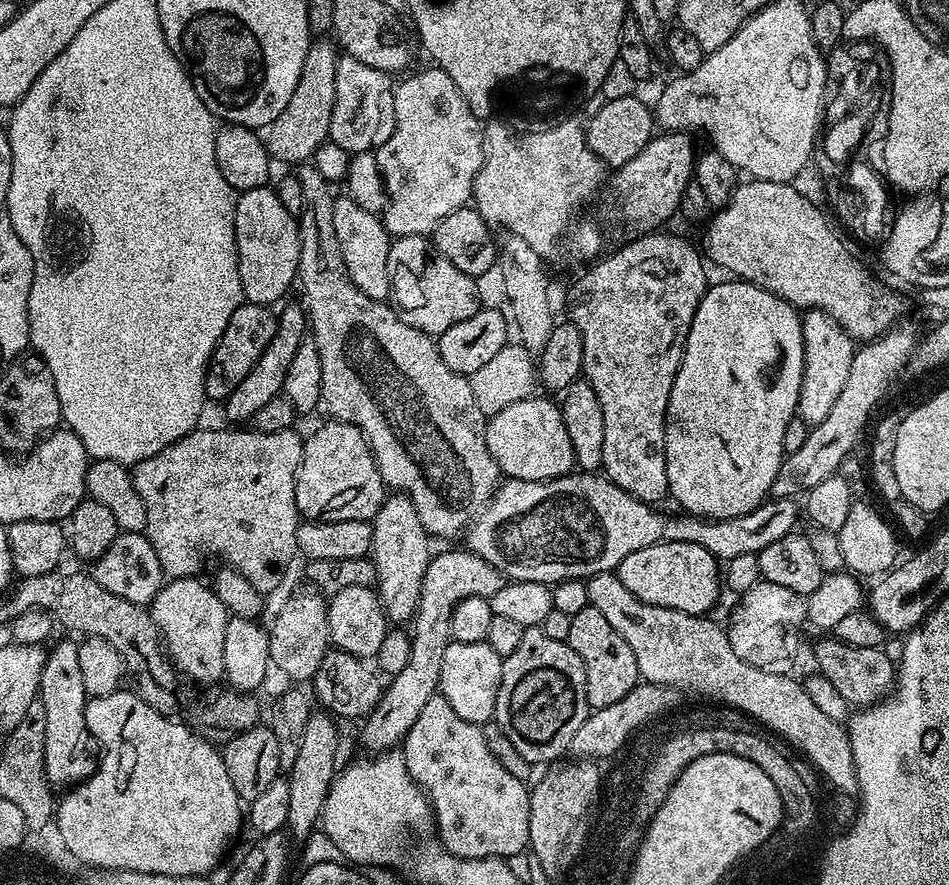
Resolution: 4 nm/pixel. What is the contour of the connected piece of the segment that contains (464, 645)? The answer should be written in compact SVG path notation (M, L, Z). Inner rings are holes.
M453 640L442 654L442 674L440 675L439 695L450 702L450 707L466 722L481 726L495 717L498 702L498 686L502 682L504 661L487 642L458 642Z

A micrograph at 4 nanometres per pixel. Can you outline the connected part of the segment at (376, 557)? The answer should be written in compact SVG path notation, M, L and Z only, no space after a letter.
M407 494L385 495L384 505L370 521L372 525L372 551L370 559L376 565L375 587L378 589L384 617L393 625L404 626L415 617L418 598L422 590L422 574L430 559L428 531L414 510L414 502Z

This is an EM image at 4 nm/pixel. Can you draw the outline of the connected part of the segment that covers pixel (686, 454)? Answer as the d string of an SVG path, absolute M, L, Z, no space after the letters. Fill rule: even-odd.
M724 279L728 280L722 281L721 284L713 283L698 302L698 310L694 314L694 322L686 338L684 357L678 374L674 378L674 386L670 390L668 421L666 422L666 478L671 499L676 499L684 507L681 509L685 513L705 520L738 518L742 514L750 514L750 510L754 510L759 504L769 499L772 483L786 455L783 438L786 436L788 423L797 415L800 407L800 391L804 378L804 338L802 336L804 322L797 308L748 280Z

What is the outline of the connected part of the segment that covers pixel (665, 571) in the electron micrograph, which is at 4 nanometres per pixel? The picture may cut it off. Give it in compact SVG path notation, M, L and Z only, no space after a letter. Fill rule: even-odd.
M661 540L646 550L634 550L622 558L618 575L622 586L642 602L650 606L662 606L685 612L691 616L704 616L716 604L722 592L722 568L712 557L710 550L702 550L694 542Z

